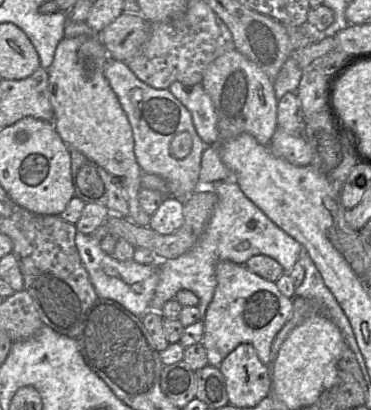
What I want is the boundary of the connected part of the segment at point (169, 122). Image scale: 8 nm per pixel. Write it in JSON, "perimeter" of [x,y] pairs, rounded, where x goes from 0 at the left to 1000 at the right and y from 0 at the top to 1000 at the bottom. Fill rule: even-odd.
{"perimeter":[[[294,141],[280,163],[280,180],[356,310],[361,373],[385,422],[423,424],[445,437],[458,478],[474,485],[507,483],[534,461],[544,378],[558,356],[528,322],[512,271],[469,237],[456,217],[420,217],[402,210],[369,190],[329,149]]]}

